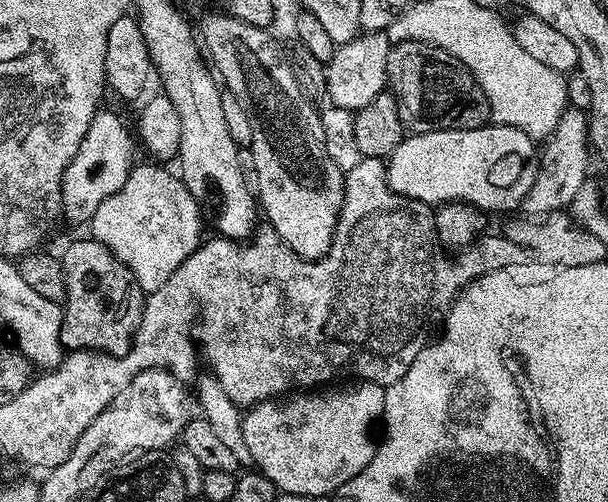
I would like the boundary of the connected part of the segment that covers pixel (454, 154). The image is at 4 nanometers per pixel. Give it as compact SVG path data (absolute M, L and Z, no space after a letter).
M487 125L477 129L447 126L404 137L387 160L387 181L397 193L431 206L459 201L472 204L484 212L491 212L491 202L503 202L503 212L514 211L518 207L511 202L511 186L507 186L507 182L511 182L511 174L503 174L503 186L499 186L499 190L487 190L487 186L491 186L491 162L487 162Z

